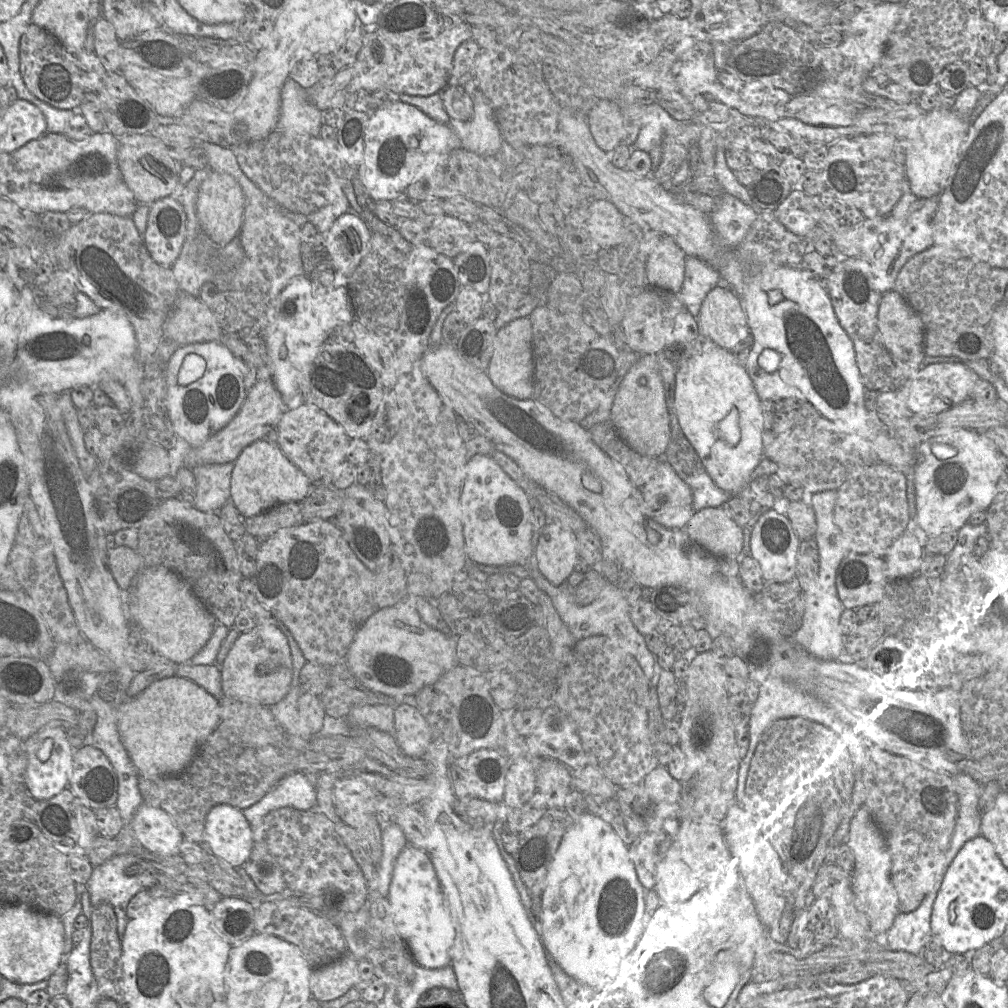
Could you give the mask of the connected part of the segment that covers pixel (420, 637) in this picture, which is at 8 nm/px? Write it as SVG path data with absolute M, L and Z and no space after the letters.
M406 599L393 606L378 609L368 618L357 631L345 662L351 673L366 688L389 697L413 697L458 664L456 638L429 627L414 608L413 600Z

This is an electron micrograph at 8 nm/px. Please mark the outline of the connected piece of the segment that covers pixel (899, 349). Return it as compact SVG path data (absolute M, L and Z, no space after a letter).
M896 291L882 295L878 311L878 338L891 354L896 368L899 369L899 389L905 381L910 381L922 366L924 352L924 326L919 315L910 304Z

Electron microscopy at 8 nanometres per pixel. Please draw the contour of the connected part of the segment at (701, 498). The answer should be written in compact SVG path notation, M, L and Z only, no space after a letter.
M667 450L664 460L668 461L681 479L691 488L693 507L696 512L705 508L719 508L733 497L733 495L719 488L705 468L697 474L687 475L677 462L674 450Z

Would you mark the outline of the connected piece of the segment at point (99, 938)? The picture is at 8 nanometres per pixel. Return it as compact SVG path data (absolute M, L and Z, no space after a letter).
M109 903L92 906L91 914L92 939L90 945L90 964L98 990L103 998L116 1001L125 1006L123 991L122 944L117 931L117 918L114 908Z

